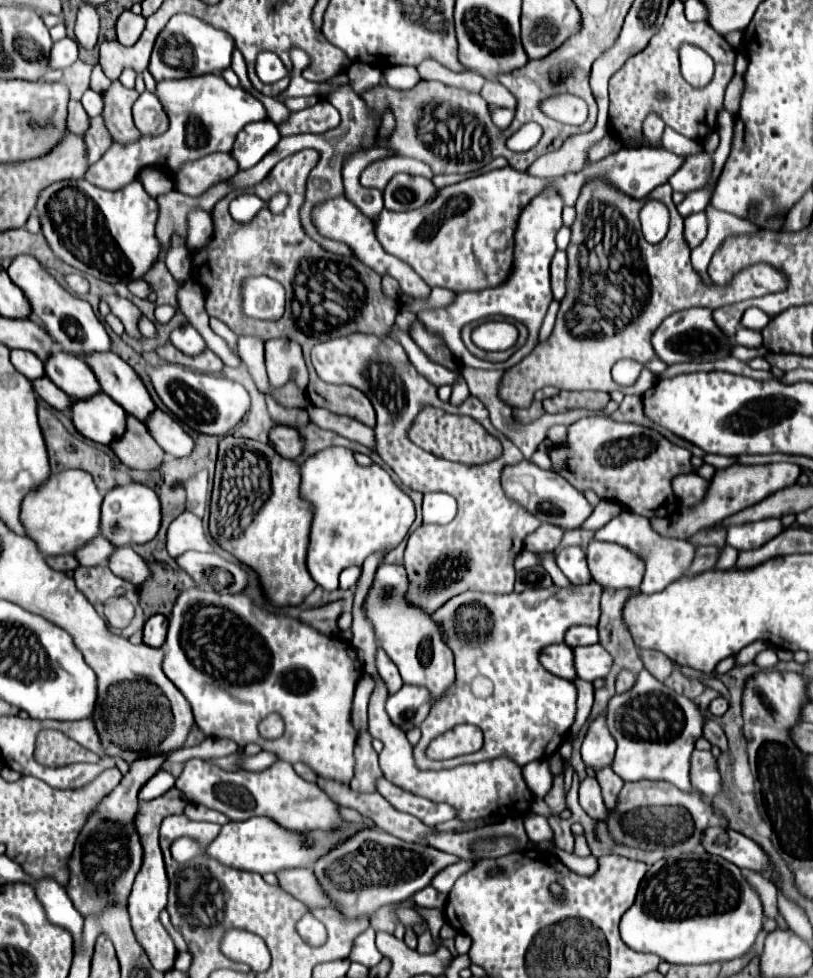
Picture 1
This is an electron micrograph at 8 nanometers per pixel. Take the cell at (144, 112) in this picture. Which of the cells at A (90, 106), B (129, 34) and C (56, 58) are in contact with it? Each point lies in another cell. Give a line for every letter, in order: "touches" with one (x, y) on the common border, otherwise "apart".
A: apart
B: apart
C: apart

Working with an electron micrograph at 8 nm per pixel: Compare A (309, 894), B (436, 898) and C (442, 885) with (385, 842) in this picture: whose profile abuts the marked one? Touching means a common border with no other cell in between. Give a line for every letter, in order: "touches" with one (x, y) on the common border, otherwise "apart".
A: touches (322, 888)
B: touches (420, 889)
C: touches (442, 869)

